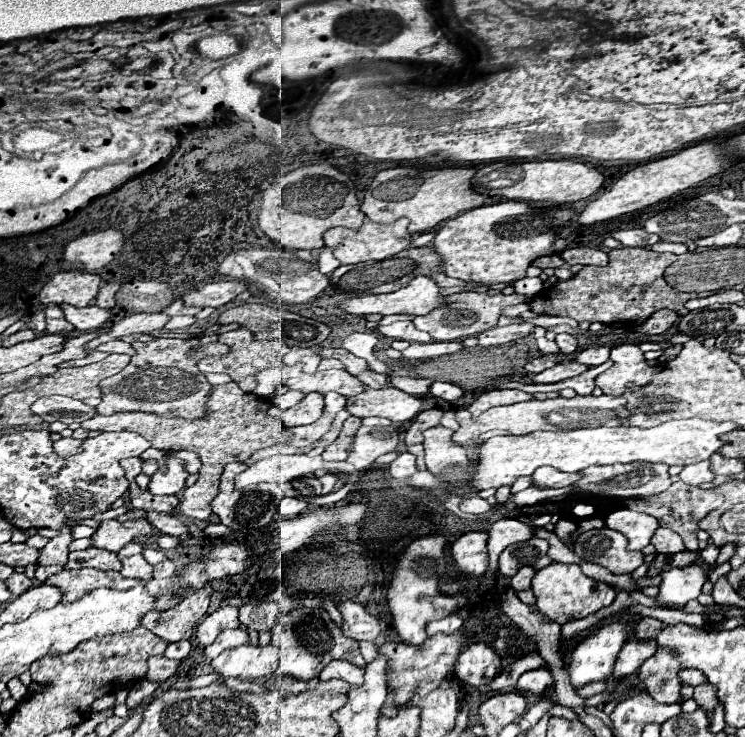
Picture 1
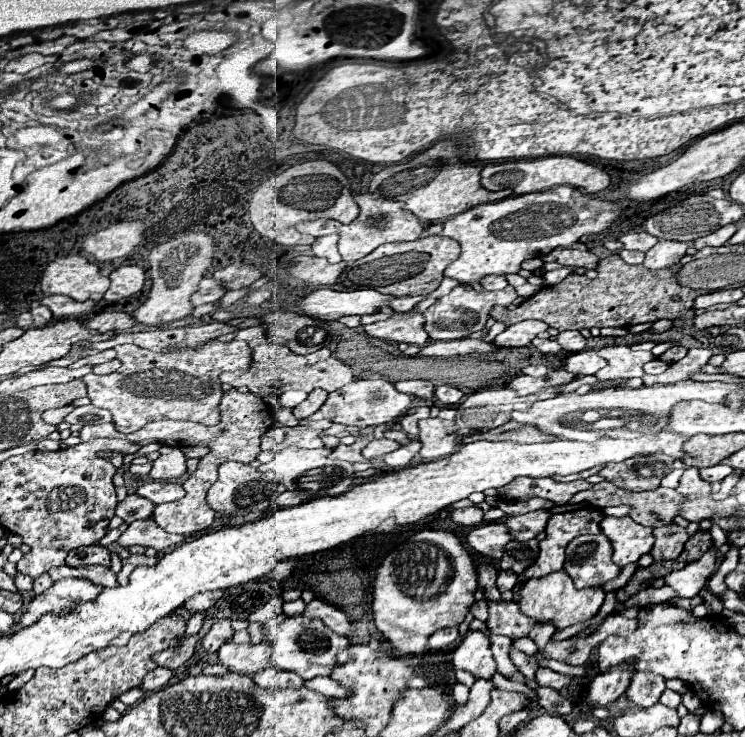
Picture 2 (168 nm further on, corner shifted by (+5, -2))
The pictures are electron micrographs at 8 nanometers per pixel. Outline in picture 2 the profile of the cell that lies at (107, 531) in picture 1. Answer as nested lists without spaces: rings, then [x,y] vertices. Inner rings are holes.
[[[134,521],[128,525],[128,529],[120,535],[116,545],[120,547],[132,547],[132,545],[144,545],[144,547],[154,547],[156,551],[166,551],[168,547],[180,545],[186,537],[184,535],[174,535],[158,527],[156,521]]]

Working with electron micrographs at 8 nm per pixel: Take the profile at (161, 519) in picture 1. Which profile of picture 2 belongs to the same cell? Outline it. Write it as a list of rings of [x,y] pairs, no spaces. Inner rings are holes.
[[[128,495],[122,503],[118,503],[116,515],[124,523],[132,523],[138,519],[152,519],[154,517],[154,503],[142,499],[138,495]]]

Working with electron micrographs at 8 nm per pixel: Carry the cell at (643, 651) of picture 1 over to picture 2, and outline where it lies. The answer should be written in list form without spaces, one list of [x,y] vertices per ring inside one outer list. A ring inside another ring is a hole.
[[[620,663],[606,673],[598,673],[588,687],[588,695],[586,695],[588,705],[606,707],[612,701],[616,701],[628,689],[632,675],[634,675],[634,667],[630,663]]]

